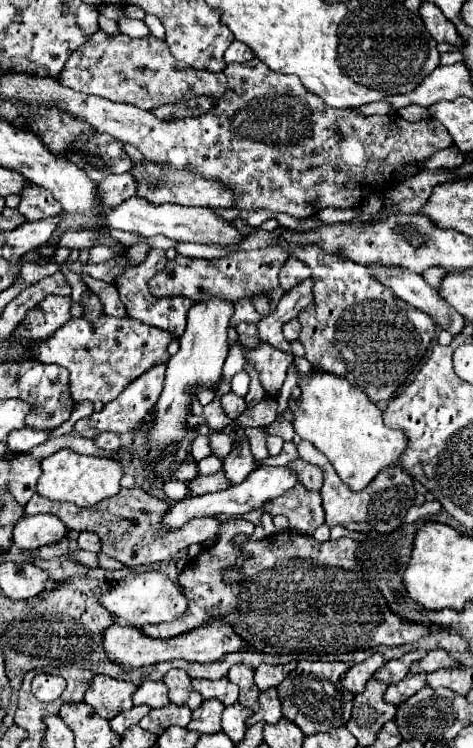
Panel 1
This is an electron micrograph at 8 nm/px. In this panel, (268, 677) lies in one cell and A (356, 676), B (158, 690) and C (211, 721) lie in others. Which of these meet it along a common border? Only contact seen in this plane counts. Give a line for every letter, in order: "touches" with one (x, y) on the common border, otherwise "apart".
A: apart
B: apart
C: apart

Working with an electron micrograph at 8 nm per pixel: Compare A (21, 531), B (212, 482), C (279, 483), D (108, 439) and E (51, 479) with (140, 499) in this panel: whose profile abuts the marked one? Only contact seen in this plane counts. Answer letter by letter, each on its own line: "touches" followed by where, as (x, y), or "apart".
A: touches (50, 514)
B: apart
C: touches (185, 522)
D: apart
E: touches (74, 503)

